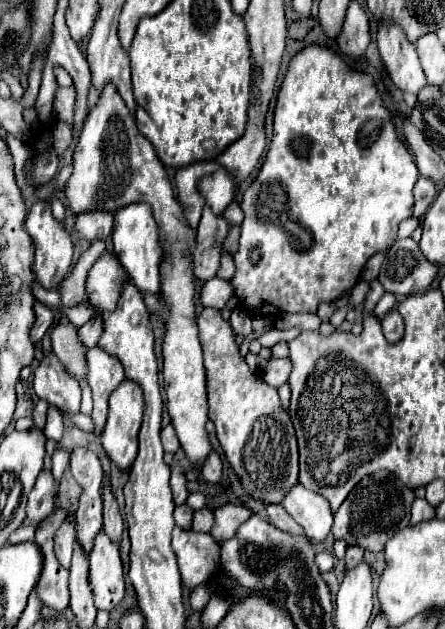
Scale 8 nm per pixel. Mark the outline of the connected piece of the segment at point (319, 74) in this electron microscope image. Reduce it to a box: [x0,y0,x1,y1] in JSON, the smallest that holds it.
[231,44,419,316]

